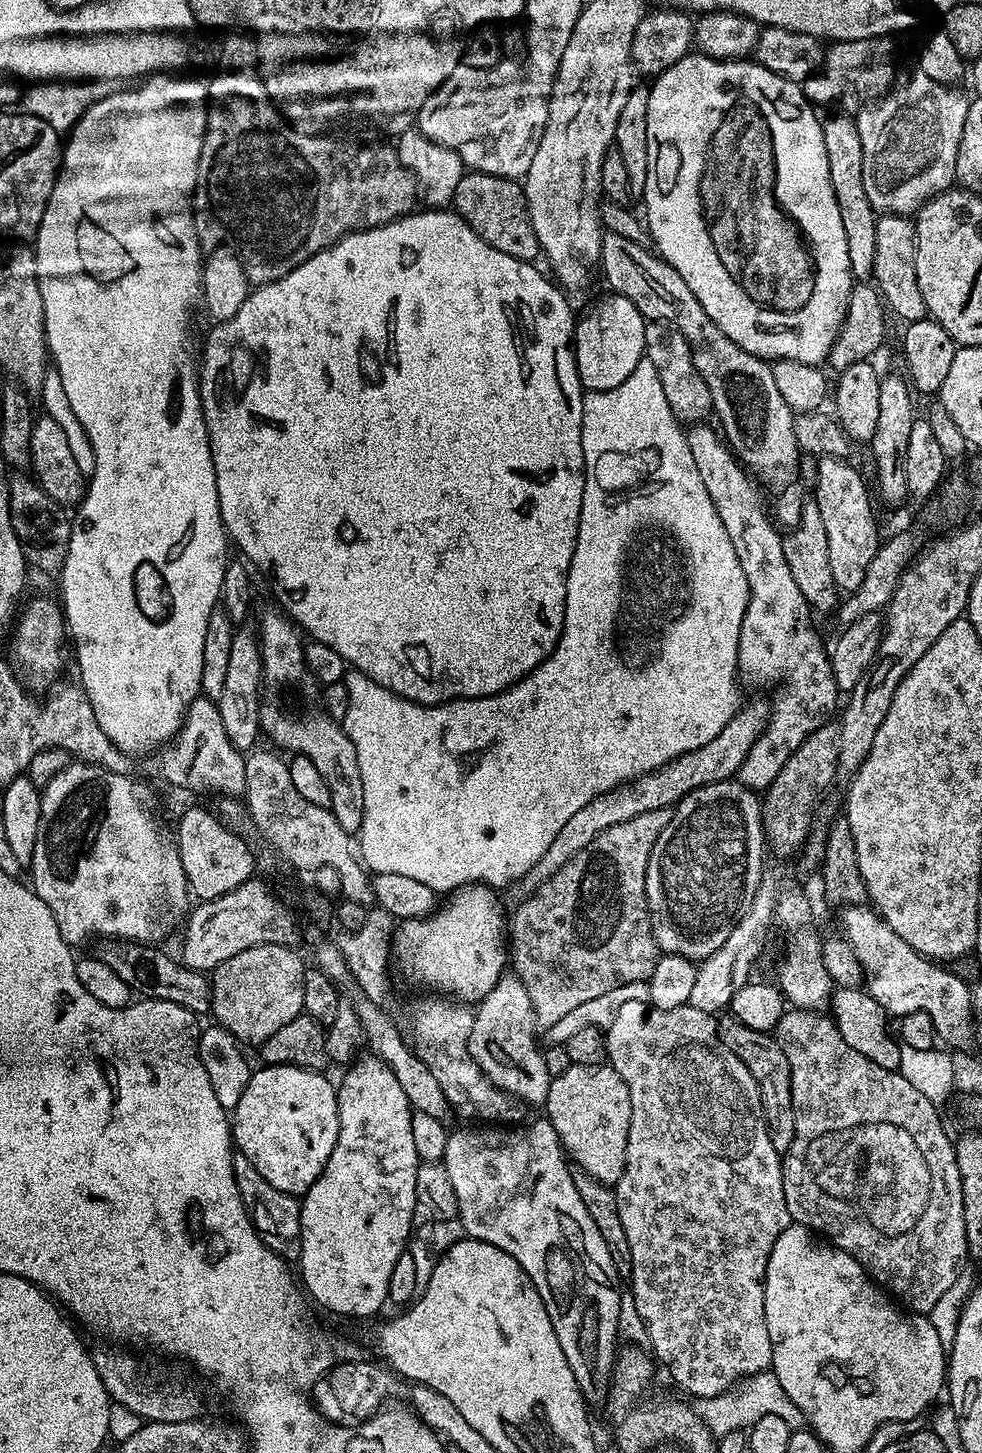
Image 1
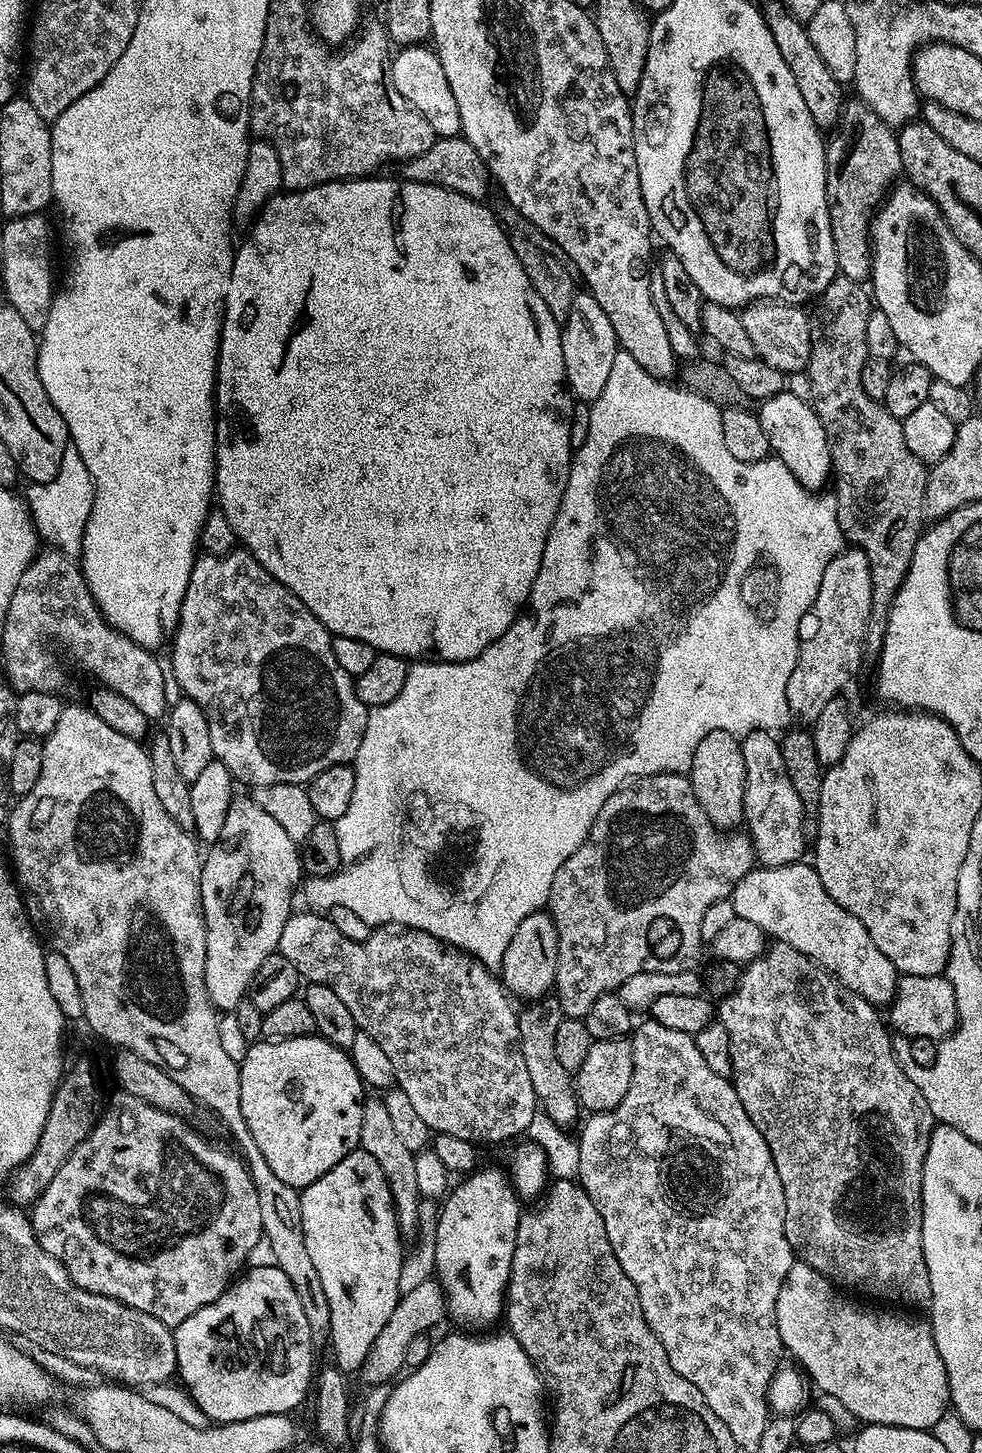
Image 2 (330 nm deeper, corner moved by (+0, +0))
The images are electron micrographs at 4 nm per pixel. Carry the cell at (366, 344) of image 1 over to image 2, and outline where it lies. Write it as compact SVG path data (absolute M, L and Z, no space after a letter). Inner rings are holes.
M349 178L347 180L331 180L313 188L288 190L276 194L260 209L259 215L251 221L252 229L244 241L239 241L232 257L232 269L228 279L228 289L224 295L224 322L220 325L220 355L216 358L216 390L214 403L216 406L216 486L218 508L226 514L226 522L234 526L237 541L268 571L286 590L293 592L326 626L333 636L342 638L358 638L358 642L366 642L377 652L394 654L405 658L424 658L427 652L433 652L437 661L466 662L486 646L490 646L506 630L510 630L516 617L528 603L528 596L534 586L534 578L538 578L538 570L542 566L542 550L546 546L546 538L550 534L550 526L554 513L560 508L562 494L566 490L566 478L570 478L570 466L574 449L570 444L570 428L572 420L573 397L570 395L564 379L564 359L562 358L561 321L550 314L546 302L538 298L530 278L526 278L526 270L522 270L522 262L512 254L512 241L509 233L504 233L496 216L487 208L487 203L472 200L457 192L440 188L437 184L409 184L396 180L376 180L377 178Z

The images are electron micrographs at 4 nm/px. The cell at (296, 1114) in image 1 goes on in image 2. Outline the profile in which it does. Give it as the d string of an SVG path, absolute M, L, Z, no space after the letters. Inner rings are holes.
M316 1034L294 1038L293 1040L264 1040L263 1042L249 1043L246 1058L239 1061L239 1065L242 1118L246 1118L246 1126L254 1138L254 1142L258 1142L258 1150L262 1150L262 1158L266 1158L266 1166L270 1166L270 1170L274 1170L274 1174L278 1174L278 1178L282 1178L282 1182L286 1182L290 1187L297 1190L308 1188L314 1182L318 1182L318 1178L322 1178L322 1174L326 1174L334 1165L342 1162L342 1158L346 1158L346 1154L355 1152L360 1148L366 1085L361 1080L358 1070L352 1064L351 1055L345 1049L335 1048L331 1042L321 1040L319 1035Z

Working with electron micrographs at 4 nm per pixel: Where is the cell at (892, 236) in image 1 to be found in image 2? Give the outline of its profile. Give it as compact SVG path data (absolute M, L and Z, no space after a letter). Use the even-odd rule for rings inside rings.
M859 98L849 99L840 109L840 120L834 132L844 136L844 140L836 140L833 144L831 141L826 148L828 217L836 267L839 275L864 282L872 275L872 219L890 189L901 179L904 171L902 154L893 125L882 122L882 118Z

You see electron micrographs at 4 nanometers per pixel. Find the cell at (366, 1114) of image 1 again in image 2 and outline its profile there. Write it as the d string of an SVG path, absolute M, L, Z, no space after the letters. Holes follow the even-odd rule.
M357 1150L303 1189L300 1201L306 1250L330 1302L330 1348L336 1351L334 1360L340 1371L355 1373L402 1295L400 1271L406 1248L400 1245L390 1186L378 1162Z

